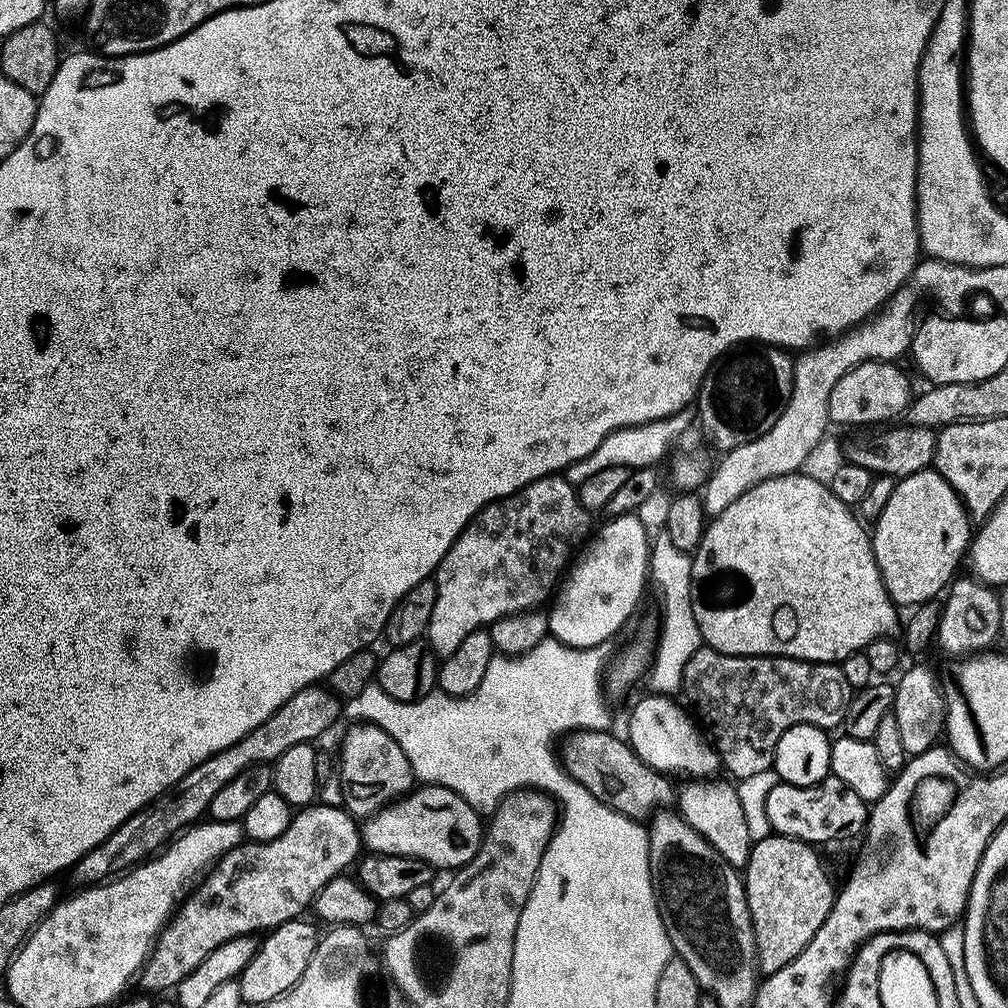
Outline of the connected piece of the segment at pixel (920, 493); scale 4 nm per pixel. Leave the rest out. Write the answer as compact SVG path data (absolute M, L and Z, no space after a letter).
M929 470L897 483L896 493L882 510L879 520L875 521L871 537L872 549L890 598L901 609L915 610L922 604L933 603L936 595L942 590L944 592L957 579L960 555L969 551L974 539L974 524L960 495L940 477L939 472Z

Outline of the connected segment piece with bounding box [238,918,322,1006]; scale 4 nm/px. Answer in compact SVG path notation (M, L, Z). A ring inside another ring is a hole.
M304 918L292 920L289 924L283 924L281 928L272 929L263 937L264 944L262 940L250 966L246 966L238 981L245 1005L267 1006L270 1002L288 995L294 990L294 986L298 986L322 939L322 932L306 921Z

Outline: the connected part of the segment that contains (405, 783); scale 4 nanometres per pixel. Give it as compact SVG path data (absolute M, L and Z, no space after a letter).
M359 722L351 727L340 748L340 784L348 799L347 811L357 818L367 818L375 816L389 804L403 800L417 787L418 781L410 766L410 758L406 758L402 746L398 746L398 742L394 742L386 730Z

